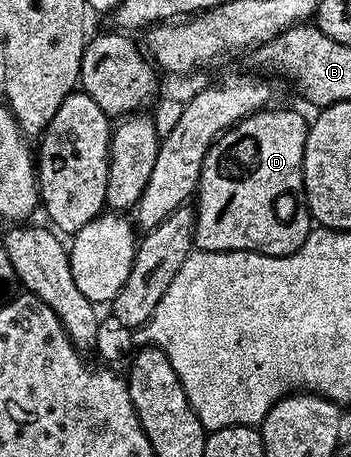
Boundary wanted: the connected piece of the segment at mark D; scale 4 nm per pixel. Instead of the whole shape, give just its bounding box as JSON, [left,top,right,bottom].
[195,108,311,256]

